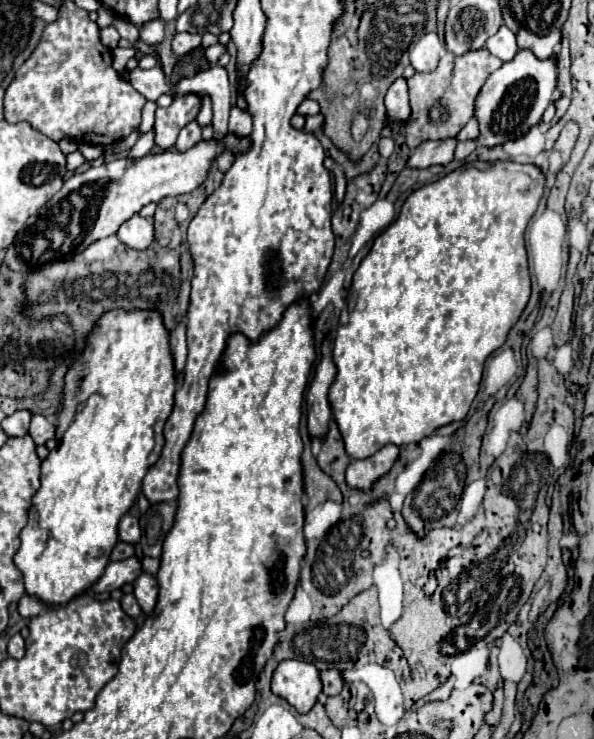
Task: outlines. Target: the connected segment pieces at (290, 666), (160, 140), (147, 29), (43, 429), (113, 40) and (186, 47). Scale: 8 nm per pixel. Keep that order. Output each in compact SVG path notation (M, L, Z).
M284 660L272 676L272 692L284 698L296 712L308 712L322 692L320 672L304 660Z
M184 94L180 98L174 98L168 108L158 108L154 122L154 144L160 150L170 150L176 144L178 132L188 122L196 120L200 106L202 100L198 94Z
M152 20L152 24L144 24L144 28L140 30L140 38L142 38L142 42L146 42L150 46L160 44L164 38L164 22Z
M42 414L38 416L32 416L32 422L30 422L30 432L28 432L34 440L36 446L40 444L46 444L48 440L54 438L54 424L50 424Z
M108 26L108 28L102 28L99 30L100 38L102 38L102 44L106 48L116 48L118 46L118 40L120 40L120 34L116 32L114 26Z
M188 32L176 34L174 40L172 40L172 52L174 52L176 56L184 56L184 54L188 54L190 50L198 48L200 42L202 42L202 36L200 36L200 34L188 34Z

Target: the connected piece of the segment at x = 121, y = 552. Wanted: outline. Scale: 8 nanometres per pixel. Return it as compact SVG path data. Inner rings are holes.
M118 542L118 544L114 546L112 554L110 554L110 560L112 560L112 562L116 562L116 560L126 560L126 558L130 558L132 554L134 554L134 548L132 548L132 544Z

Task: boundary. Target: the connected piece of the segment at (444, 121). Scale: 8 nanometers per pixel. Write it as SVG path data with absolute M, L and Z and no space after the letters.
M486 48L472 50L464 56L452 56L448 52L438 68L430 74L416 72L408 78L410 90L410 104L412 104L412 120L408 122L406 130L406 144L410 150L418 148L426 140L444 140L456 138L458 132L468 124L474 112L474 100L486 82L486 78L502 66L502 60L492 56Z

